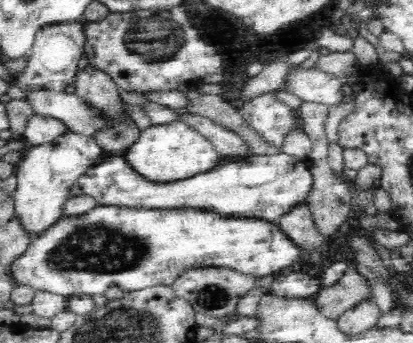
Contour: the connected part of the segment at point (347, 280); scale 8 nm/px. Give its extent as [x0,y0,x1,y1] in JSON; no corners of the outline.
[314,263,370,320]

